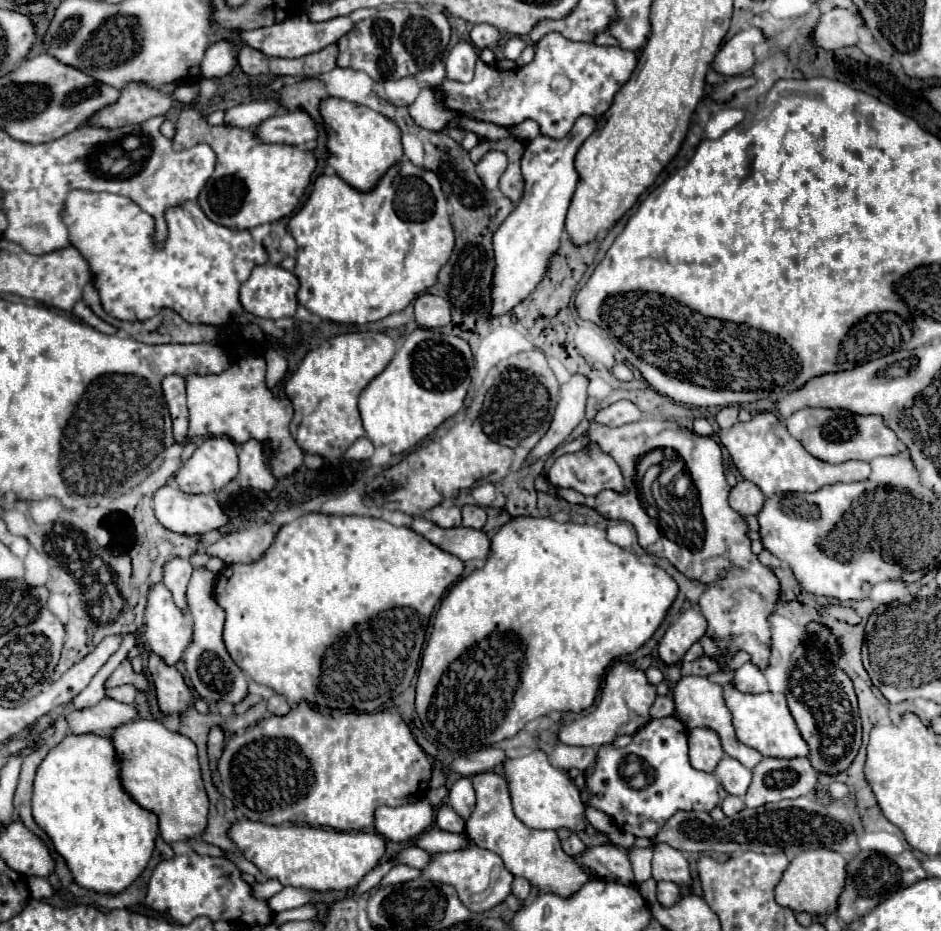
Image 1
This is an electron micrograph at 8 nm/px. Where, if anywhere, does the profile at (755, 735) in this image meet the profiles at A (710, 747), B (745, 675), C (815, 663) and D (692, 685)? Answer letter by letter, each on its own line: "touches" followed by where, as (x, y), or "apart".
A: apart
B: touches (747, 692)
C: touches (797, 725)
D: touches (735, 727)

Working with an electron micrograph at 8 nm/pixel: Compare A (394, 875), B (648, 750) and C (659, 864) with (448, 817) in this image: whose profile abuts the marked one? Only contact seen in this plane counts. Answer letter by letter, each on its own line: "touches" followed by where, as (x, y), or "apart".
A: apart
B: apart
C: apart

